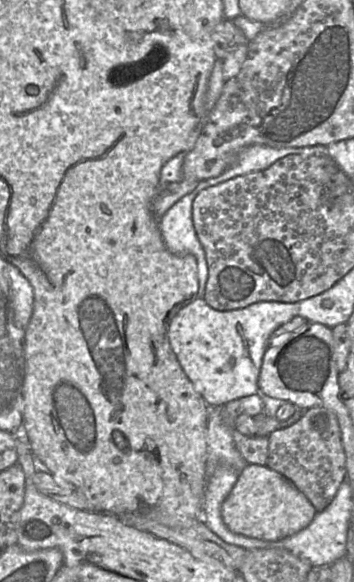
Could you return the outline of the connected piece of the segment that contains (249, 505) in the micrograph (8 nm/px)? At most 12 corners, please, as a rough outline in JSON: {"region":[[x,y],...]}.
{"region":[[247,464],[222,504],[233,533],[291,536],[316,509],[288,479]]}

